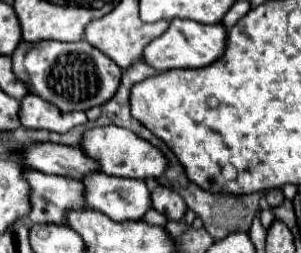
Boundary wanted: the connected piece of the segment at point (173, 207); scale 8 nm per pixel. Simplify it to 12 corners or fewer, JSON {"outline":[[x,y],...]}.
{"outline":[[156,186],[152,204],[170,220],[182,220],[186,202],[170,188]]}

